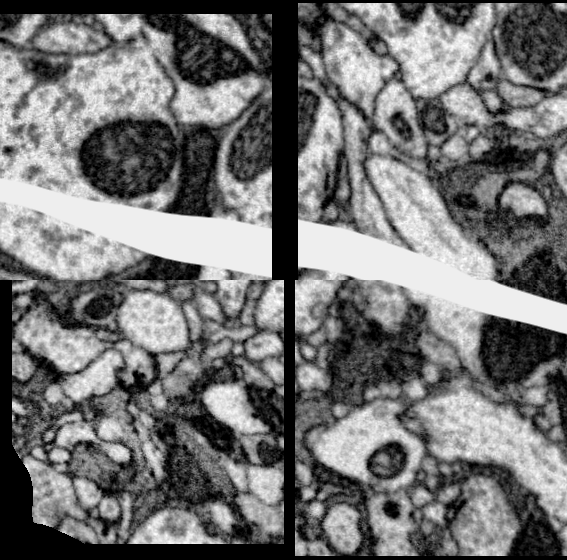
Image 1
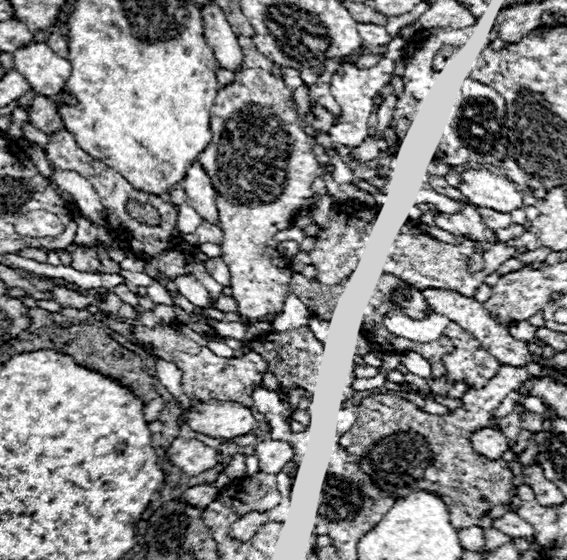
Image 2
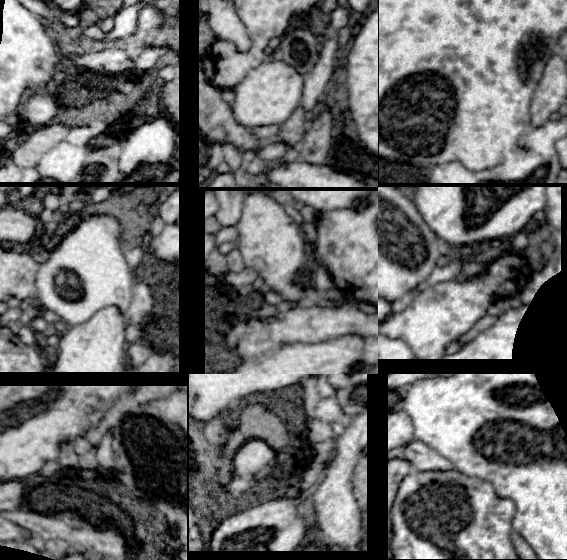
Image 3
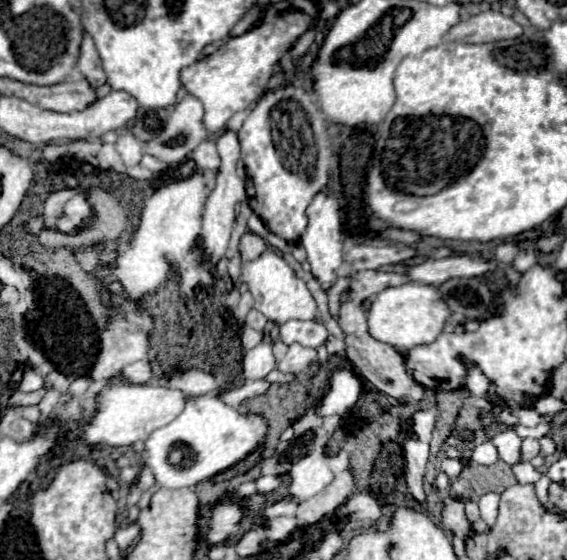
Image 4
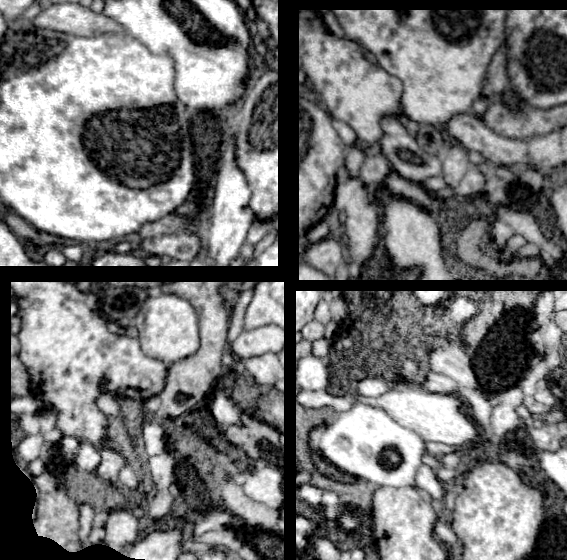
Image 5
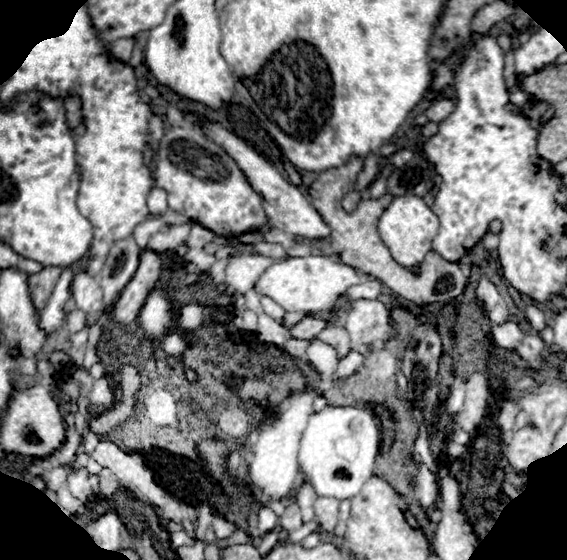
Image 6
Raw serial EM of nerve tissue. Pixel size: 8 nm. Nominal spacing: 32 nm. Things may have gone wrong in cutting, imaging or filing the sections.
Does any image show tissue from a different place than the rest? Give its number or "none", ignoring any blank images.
2

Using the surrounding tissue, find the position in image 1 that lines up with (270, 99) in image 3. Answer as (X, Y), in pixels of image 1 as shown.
(159, 321)

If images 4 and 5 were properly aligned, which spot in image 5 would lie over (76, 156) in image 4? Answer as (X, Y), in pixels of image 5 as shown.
(508, 182)

